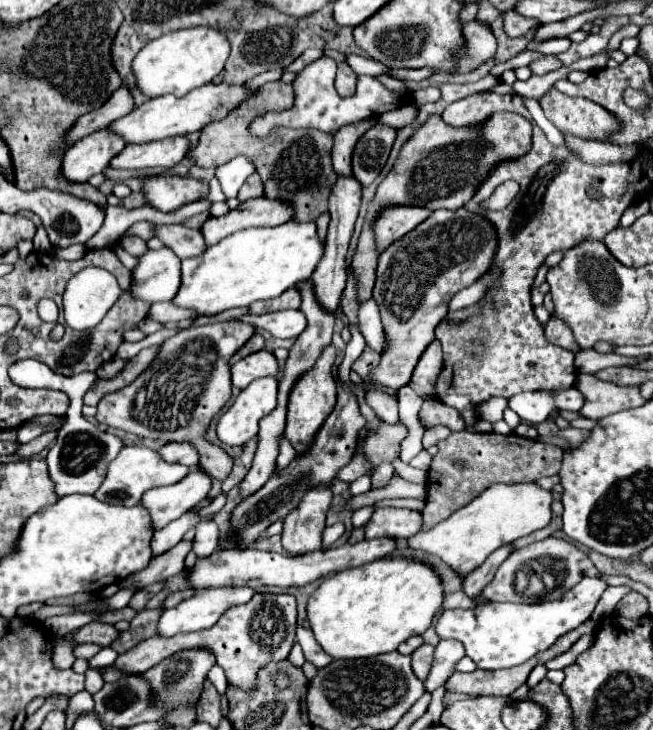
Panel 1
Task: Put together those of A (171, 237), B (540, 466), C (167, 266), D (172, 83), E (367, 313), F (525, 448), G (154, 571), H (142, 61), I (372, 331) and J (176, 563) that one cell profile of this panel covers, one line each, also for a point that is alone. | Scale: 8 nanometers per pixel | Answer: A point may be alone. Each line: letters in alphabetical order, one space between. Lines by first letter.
A
B F
C
D H
E I
G J

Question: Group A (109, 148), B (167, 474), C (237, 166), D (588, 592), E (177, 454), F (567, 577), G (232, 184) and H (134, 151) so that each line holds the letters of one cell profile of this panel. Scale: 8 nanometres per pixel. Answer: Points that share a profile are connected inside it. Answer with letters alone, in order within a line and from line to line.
A
B
C G
D
E
F
H

